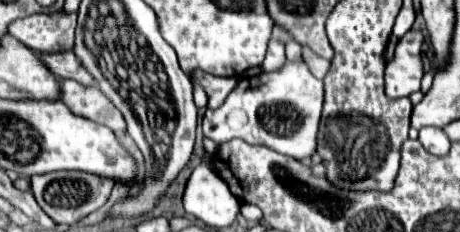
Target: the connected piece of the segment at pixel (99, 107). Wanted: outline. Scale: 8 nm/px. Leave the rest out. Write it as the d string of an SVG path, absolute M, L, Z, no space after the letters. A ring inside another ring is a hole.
M62 80L62 102L74 114L104 124L114 132L126 130L122 114L118 114L114 104L110 104L110 100L102 96L102 92L96 86L82 86L74 80Z

